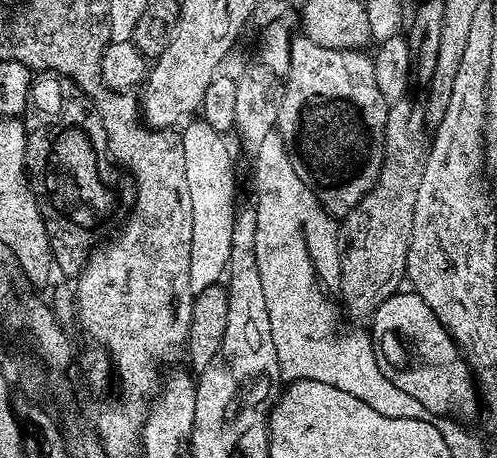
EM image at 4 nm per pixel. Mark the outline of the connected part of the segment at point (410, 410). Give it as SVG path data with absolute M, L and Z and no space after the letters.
M277 132L266 136L261 146L253 152L255 158L255 203L257 216L257 268L261 271L261 285L265 288L265 304L269 304L269 320L273 328L273 344L279 353L281 374L288 383L301 380L321 380L321 384L333 384L349 396L357 396L369 408L381 412L381 416L393 416L393 420L421 420L428 417L427 409L409 392L401 392L377 368L375 346L370 333L335 334L339 330L341 314L341 234L337 222L313 196L313 192L293 172L287 145Z

